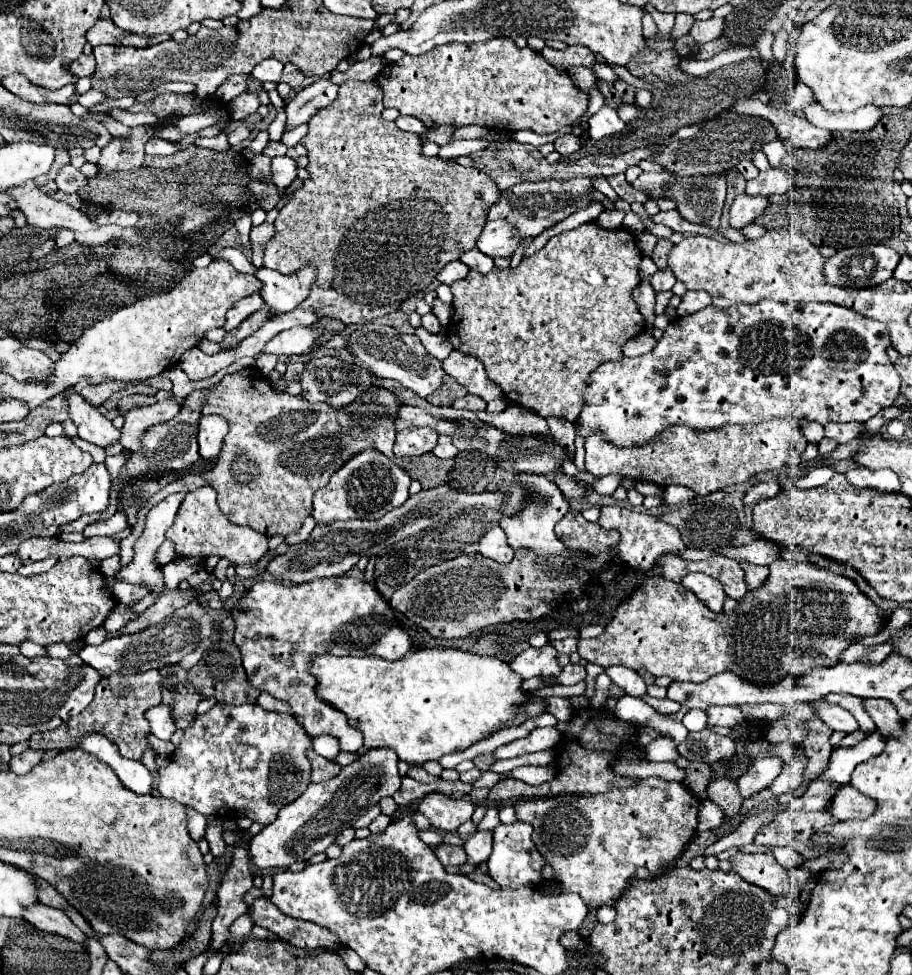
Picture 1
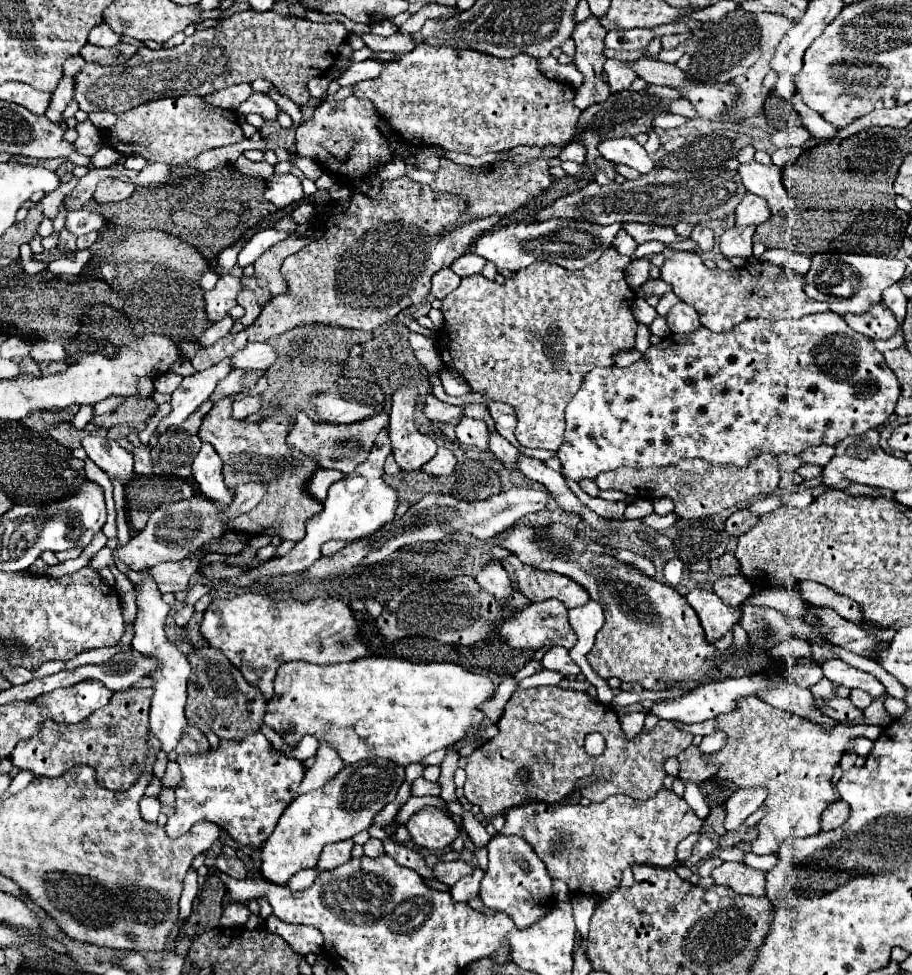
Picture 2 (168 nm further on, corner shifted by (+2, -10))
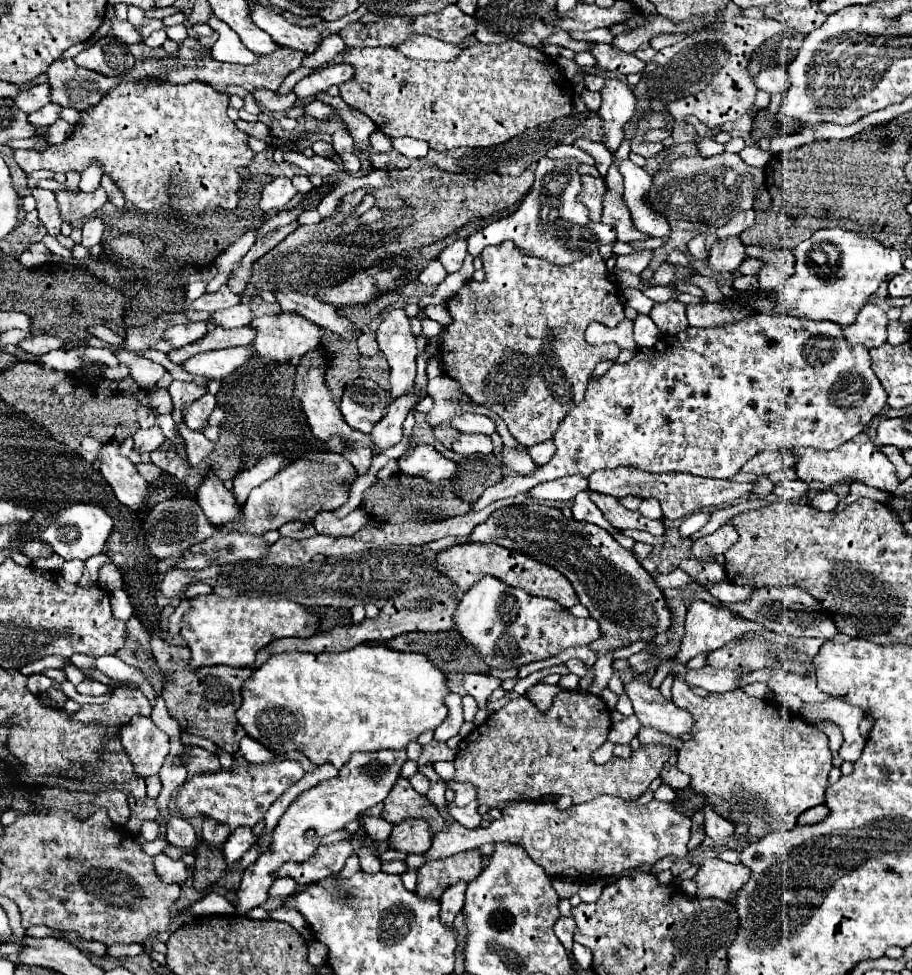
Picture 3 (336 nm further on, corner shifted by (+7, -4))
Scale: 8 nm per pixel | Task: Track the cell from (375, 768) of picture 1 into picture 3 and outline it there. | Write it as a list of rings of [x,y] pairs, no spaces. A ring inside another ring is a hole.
[[[375,751],[375,753],[355,753],[341,769],[339,775],[327,781],[317,783],[317,787],[307,789],[307,793],[301,793],[289,807],[287,813],[281,817],[277,827],[273,829],[273,841],[271,847],[259,855],[259,859],[249,865],[243,873],[241,887],[237,891],[237,913],[247,915],[249,909],[259,907],[265,903],[267,893],[275,881],[273,873],[285,863],[285,861],[307,861],[317,847],[321,845],[321,839],[327,837],[333,831],[343,829],[347,823],[359,819],[363,811],[369,807],[385,801],[391,787],[395,785],[401,765],[407,761],[405,751]],[[307,831],[315,831],[313,839],[307,839]]]

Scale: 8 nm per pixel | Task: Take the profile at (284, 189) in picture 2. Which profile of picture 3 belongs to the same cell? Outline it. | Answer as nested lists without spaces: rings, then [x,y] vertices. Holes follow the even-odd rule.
[[[275,177],[271,183],[267,183],[263,187],[261,193],[261,203],[259,207],[267,213],[267,211],[279,211],[285,209],[285,205],[297,195],[297,189],[293,187],[289,177]]]

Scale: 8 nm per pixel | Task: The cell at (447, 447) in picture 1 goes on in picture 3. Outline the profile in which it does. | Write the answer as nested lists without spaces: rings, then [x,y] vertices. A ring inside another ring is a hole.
[[[419,445],[409,457],[399,459],[399,469],[407,475],[419,475],[429,481],[441,481],[451,479],[457,465],[455,461],[443,457],[433,445]]]

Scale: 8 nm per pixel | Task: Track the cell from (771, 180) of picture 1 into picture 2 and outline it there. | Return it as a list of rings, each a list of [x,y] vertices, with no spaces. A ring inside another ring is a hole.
[[[748,193],[742,203],[736,207],[736,227],[746,227],[746,225],[762,225],[770,219],[768,205],[762,197]]]

